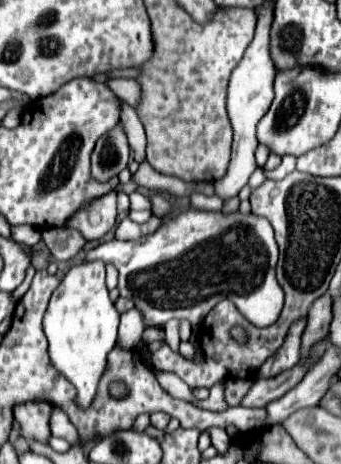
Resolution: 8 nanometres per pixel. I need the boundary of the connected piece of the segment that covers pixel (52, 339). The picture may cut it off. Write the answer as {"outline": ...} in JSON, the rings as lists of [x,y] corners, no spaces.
{"outline":[[[91,261],[71,267],[51,295],[43,319],[43,331],[49,341],[51,365],[77,389],[75,405],[79,409],[89,409],[95,399],[99,381],[105,373],[107,355],[117,343],[117,327],[119,311],[115,309],[105,285],[105,265],[101,261]]]}

